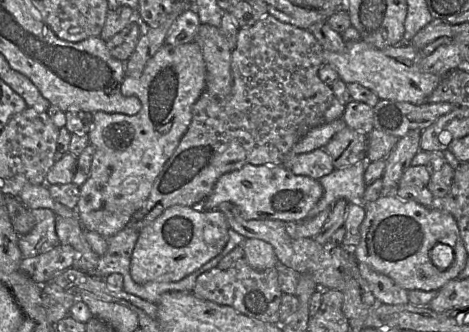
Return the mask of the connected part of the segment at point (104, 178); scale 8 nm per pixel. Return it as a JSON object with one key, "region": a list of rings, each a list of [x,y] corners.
{"region":[[[195,42],[177,46],[164,43],[149,59],[139,77],[126,76],[121,85],[123,96],[136,96],[140,100],[142,106],[137,114],[130,116],[101,111],[92,114],[88,135],[95,153],[89,177],[80,187],[79,200],[74,210],[84,230],[109,238],[128,225],[133,214],[148,199],[155,179],[186,133],[192,119],[192,107],[205,89],[206,64],[199,45]]]}

